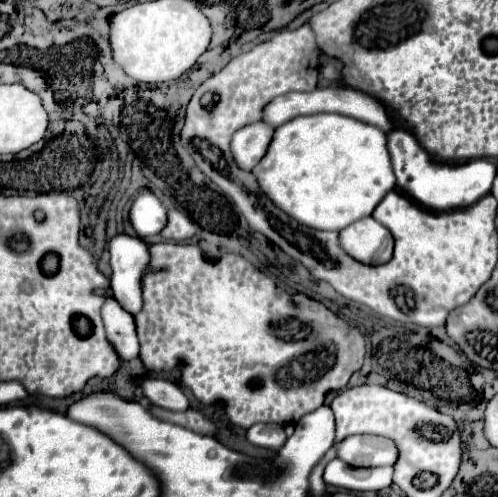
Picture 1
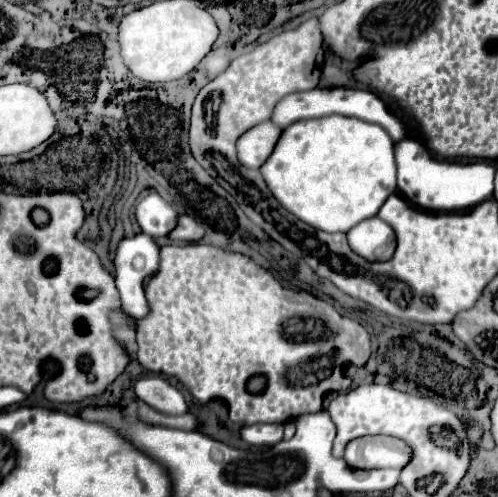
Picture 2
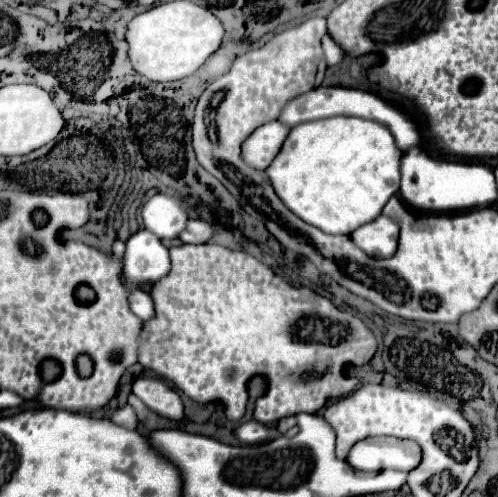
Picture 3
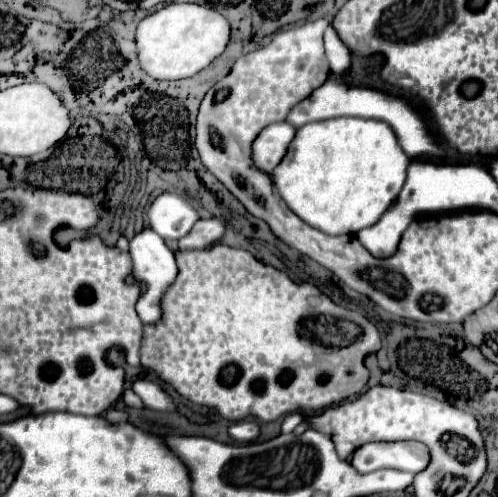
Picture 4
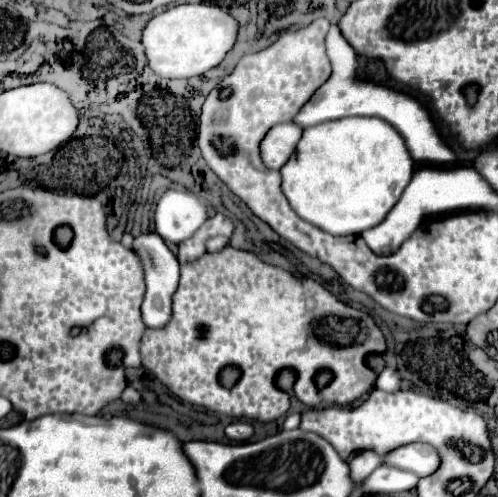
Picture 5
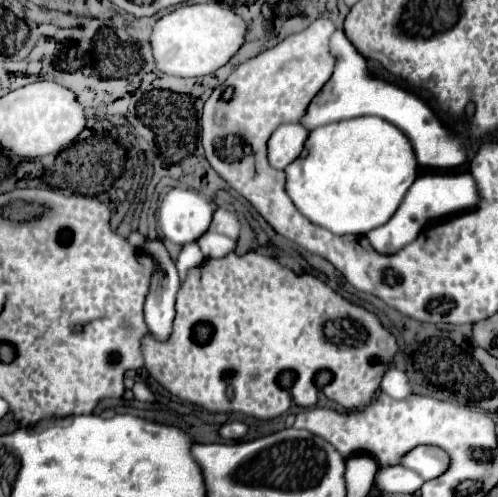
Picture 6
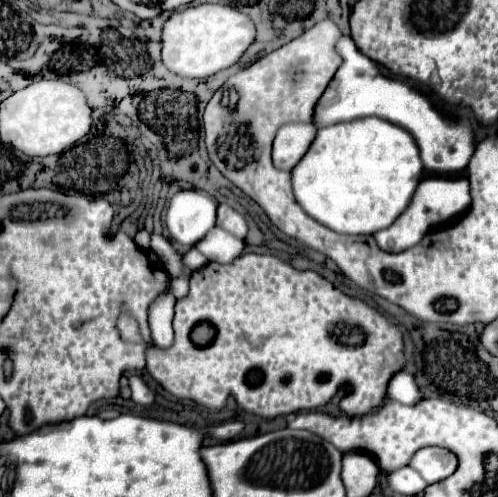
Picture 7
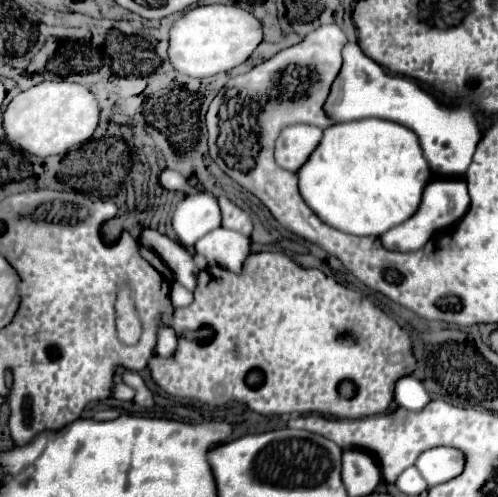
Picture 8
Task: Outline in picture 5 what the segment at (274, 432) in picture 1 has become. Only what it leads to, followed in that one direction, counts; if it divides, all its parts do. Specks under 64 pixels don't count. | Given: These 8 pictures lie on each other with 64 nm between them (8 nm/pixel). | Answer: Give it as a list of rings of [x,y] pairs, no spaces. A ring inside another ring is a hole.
[[[232,422],[226,426],[226,436],[236,442],[244,442],[252,436],[252,426],[246,422]]]

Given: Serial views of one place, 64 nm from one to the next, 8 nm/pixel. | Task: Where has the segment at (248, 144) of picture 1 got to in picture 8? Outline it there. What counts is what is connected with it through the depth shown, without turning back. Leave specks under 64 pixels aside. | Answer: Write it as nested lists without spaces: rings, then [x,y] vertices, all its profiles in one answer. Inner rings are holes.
[[[296,124],[284,128],[284,132],[278,136],[276,142],[276,162],[278,166],[298,172],[308,156],[314,152],[316,144],[322,140],[322,128],[308,126],[308,124]]]

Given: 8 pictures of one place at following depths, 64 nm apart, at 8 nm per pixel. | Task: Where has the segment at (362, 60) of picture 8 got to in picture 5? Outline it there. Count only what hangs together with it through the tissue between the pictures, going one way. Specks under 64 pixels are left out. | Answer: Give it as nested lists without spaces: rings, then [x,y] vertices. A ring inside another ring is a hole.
[[[332,26],[325,39],[327,55],[332,65],[330,78],[314,92],[314,96],[304,104],[304,108],[298,112],[294,122],[300,128],[310,128],[320,122],[330,122],[346,116],[376,116],[392,124],[404,138],[412,158],[416,162],[424,164],[452,164],[456,160],[456,154],[444,144],[442,136],[438,134],[438,128],[428,114],[428,110],[412,96],[392,90],[382,84],[364,82],[358,78],[358,54],[352,50],[352,46],[346,42],[338,26]]]

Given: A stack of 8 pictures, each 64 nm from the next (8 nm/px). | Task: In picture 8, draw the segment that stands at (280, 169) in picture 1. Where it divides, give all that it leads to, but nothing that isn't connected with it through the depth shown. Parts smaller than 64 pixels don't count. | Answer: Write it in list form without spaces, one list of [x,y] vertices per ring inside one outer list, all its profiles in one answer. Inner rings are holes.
[[[380,118],[342,122],[326,128],[320,146],[300,168],[298,176],[304,202],[332,228],[356,236],[382,236],[408,220],[420,206],[424,186],[434,178],[414,132],[402,124]]]

